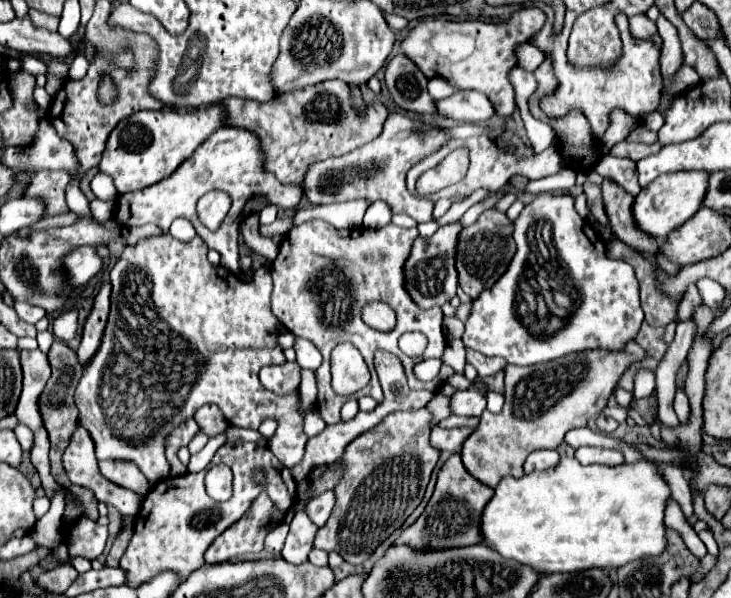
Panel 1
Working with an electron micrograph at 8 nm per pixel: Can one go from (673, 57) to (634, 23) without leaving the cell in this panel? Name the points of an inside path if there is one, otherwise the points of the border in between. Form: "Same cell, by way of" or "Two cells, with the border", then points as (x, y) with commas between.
Two cells, with the border (655, 21), (656, 29), (658, 29), (659, 36), (662, 38), (662, 47), (660, 47)

